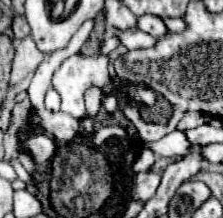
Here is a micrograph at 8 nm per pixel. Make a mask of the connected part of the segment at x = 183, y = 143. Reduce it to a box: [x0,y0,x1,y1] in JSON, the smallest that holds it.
[143,130,191,158]

